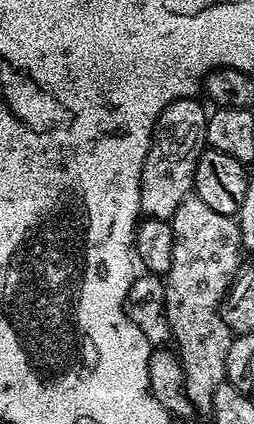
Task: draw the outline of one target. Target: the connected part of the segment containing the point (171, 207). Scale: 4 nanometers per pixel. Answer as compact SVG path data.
M193 98L171 102L155 122L151 146L141 171L142 217L172 221L175 210L179 210L182 202L193 192L195 166L207 147L205 127L209 121L206 105L197 102Z

